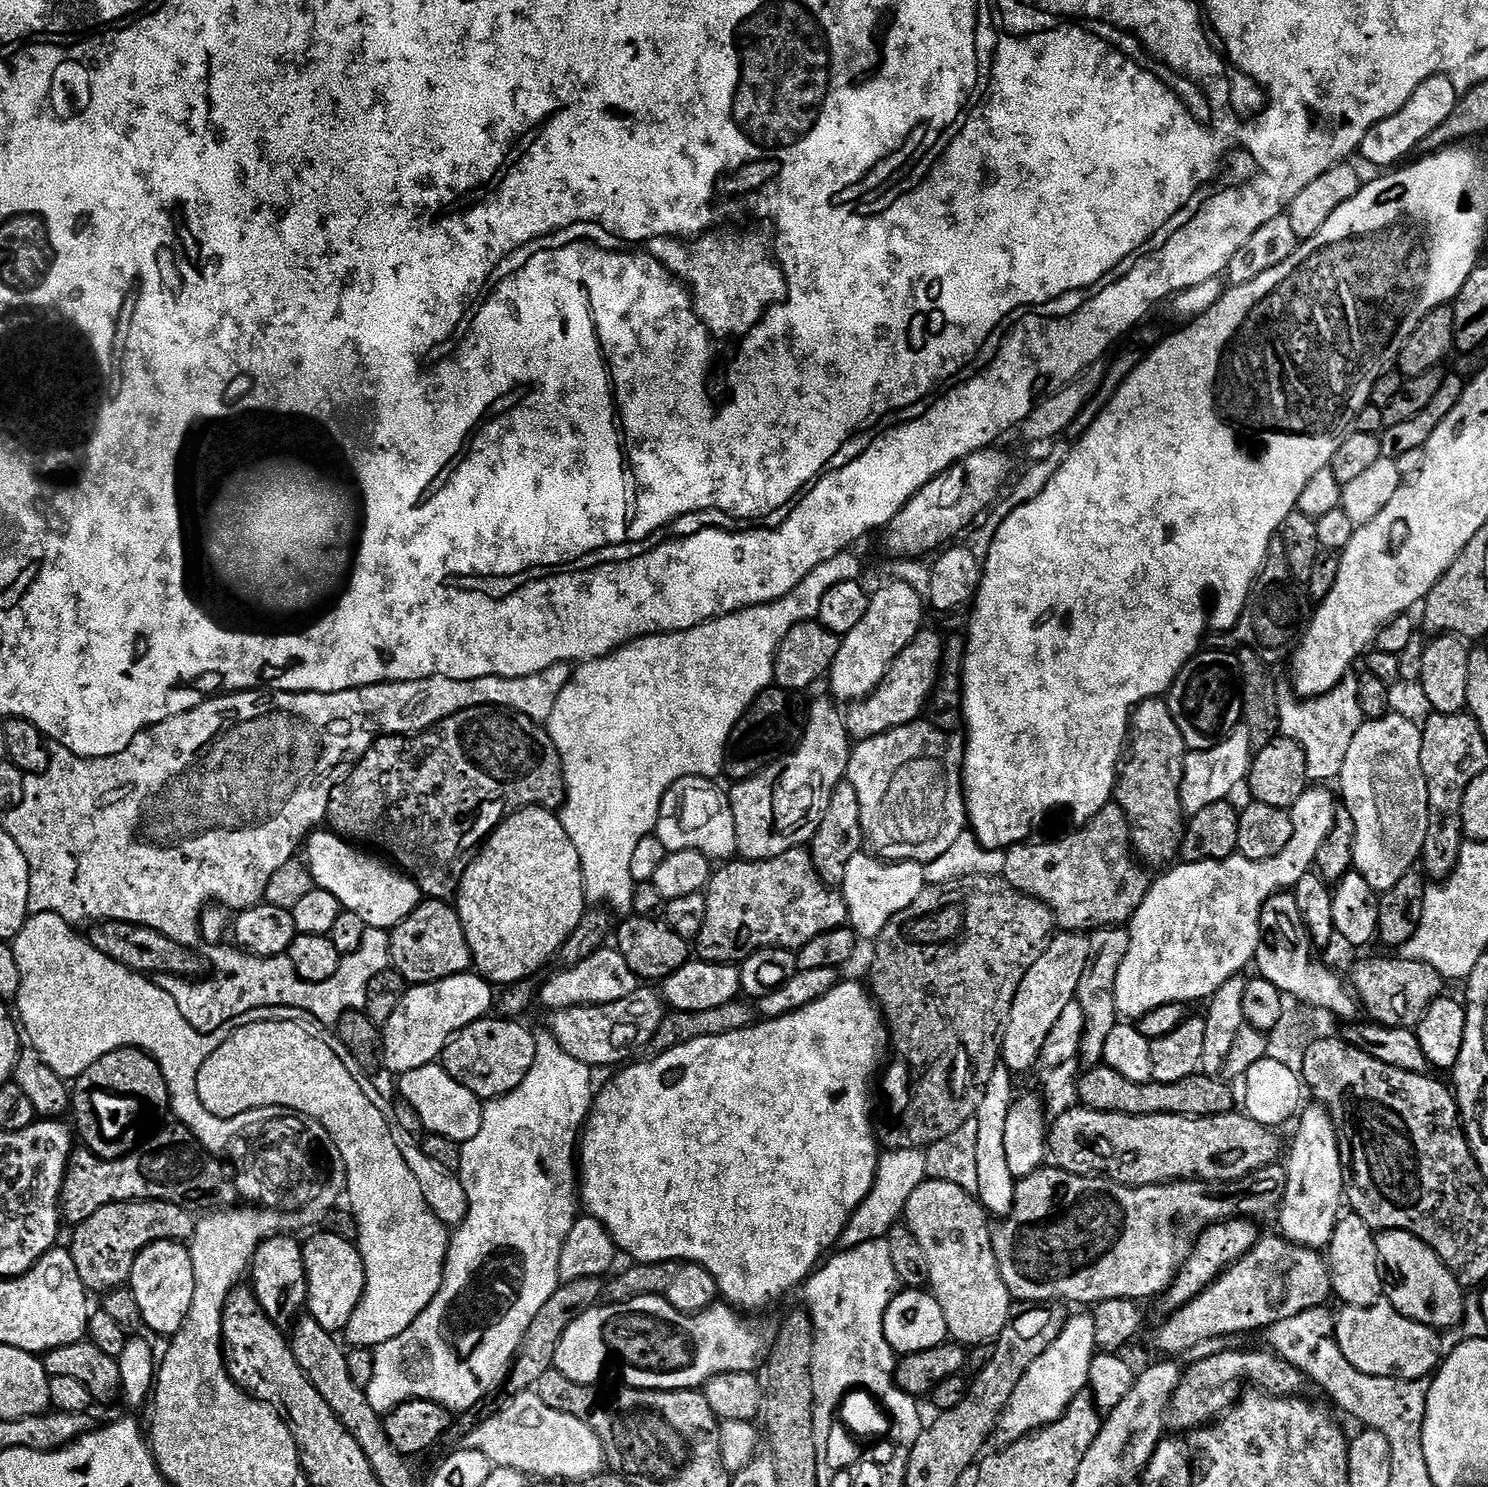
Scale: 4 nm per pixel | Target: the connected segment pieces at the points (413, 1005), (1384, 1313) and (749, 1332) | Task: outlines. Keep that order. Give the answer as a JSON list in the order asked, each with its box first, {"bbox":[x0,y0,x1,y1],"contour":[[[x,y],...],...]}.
[{"bbox":[382,970,494,1074],"contour":[[[469,970],[438,982],[417,984],[405,991],[398,1010],[382,1028],[382,1064],[393,1074],[437,1063],[452,1035],[468,1024],[485,1019],[494,1008],[494,988],[483,976]]]},{"bbox":[1334,1298,1442,1382],"contour":[[[1381,1298],[1369,1308],[1341,1307],[1334,1316],[1334,1335],[1346,1362],[1365,1376],[1379,1376],[1392,1382],[1423,1381],[1435,1373],[1442,1360],[1442,1340],[1437,1329],[1427,1328],[1394,1310]]]},{"bbox":[554,1296,773,1392],"contour":[[[643,1296],[627,1300],[625,1304],[605,1303],[570,1322],[568,1329],[560,1336],[554,1367],[575,1384],[599,1385],[600,1375],[612,1367],[620,1372],[624,1379],[621,1381],[630,1388],[652,1388],[656,1392],[696,1390],[718,1374],[755,1373],[756,1367],[765,1363],[773,1337],[766,1329],[751,1328],[739,1318],[732,1305],[723,1302],[712,1304],[701,1312],[674,1310],[674,1306],[670,1306],[663,1296]]]}]

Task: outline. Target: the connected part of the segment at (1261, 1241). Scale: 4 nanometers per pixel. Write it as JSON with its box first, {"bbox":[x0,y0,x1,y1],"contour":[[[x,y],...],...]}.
{"bbox":[1152,1234,1332,1358],"contour":[[[1273,1234],[1273,1236],[1261,1235],[1259,1239],[1257,1239],[1256,1245],[1253,1246],[1241,1260],[1235,1260],[1230,1267],[1225,1268],[1224,1271],[1217,1276],[1216,1280],[1210,1285],[1210,1287],[1206,1290],[1202,1290],[1202,1294],[1198,1294],[1191,1300],[1191,1302],[1189,1302],[1189,1304],[1184,1304],[1181,1308],[1175,1309],[1175,1311],[1171,1313],[1172,1317],[1170,1317],[1169,1320],[1157,1330],[1156,1337],[1153,1338],[1152,1344],[1158,1351],[1164,1352],[1160,1354],[1163,1354],[1165,1357],[1180,1358],[1180,1355],[1182,1355],[1183,1352],[1192,1352],[1199,1346],[1199,1344],[1204,1344],[1207,1340],[1220,1340],[1223,1336],[1236,1336],[1239,1332],[1256,1332],[1259,1328],[1260,1331],[1267,1330],[1271,1324],[1277,1324],[1286,1318],[1294,1318],[1294,1314],[1302,1314],[1311,1308],[1319,1308],[1327,1305],[1329,1303],[1327,1300],[1330,1300],[1331,1296],[1332,1279],[1328,1273],[1328,1261],[1319,1251],[1304,1248],[1300,1244],[1291,1244],[1290,1241],[1285,1240],[1284,1237],[1279,1234]]]}

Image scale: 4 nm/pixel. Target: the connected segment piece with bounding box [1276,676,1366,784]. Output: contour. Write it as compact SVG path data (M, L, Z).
M1344 677L1339 685L1326 695L1304 701L1298 701L1297 697L1283 686L1277 689L1279 735L1302 746L1306 754L1307 778L1311 783L1326 784L1329 783L1328 780L1335 781L1339 777L1350 743L1365 722L1366 717L1358 703L1357 682L1357 677Z

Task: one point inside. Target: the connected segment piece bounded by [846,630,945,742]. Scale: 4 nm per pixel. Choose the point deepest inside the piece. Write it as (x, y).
(904, 694)

